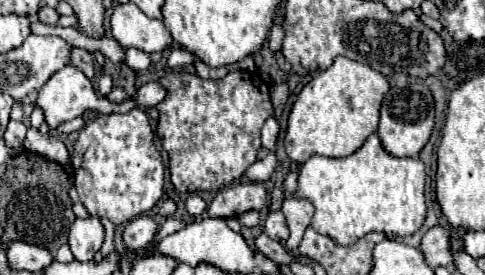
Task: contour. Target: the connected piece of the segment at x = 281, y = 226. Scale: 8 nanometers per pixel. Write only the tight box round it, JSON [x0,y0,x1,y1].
[264,210,288,242]

